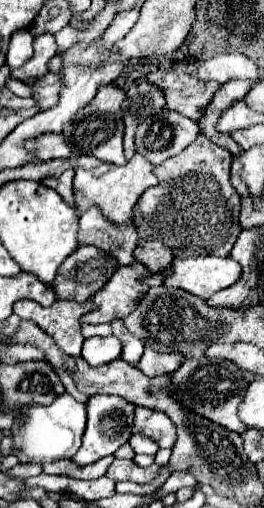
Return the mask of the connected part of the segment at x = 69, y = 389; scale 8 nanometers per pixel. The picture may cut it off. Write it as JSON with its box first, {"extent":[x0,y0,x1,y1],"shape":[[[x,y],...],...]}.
{"extent":[54,369,90,403],"shape":[[[54,369],[56,371],[56,375],[64,381],[64,387],[66,387],[66,393],[70,393],[74,399],[78,399],[78,401],[82,401],[82,403],[86,403],[90,397],[88,395],[84,395],[84,393],[80,393],[78,389],[76,389],[76,385],[74,385],[74,381],[72,381],[72,377],[68,375],[68,373],[64,373],[66,369]]]}

